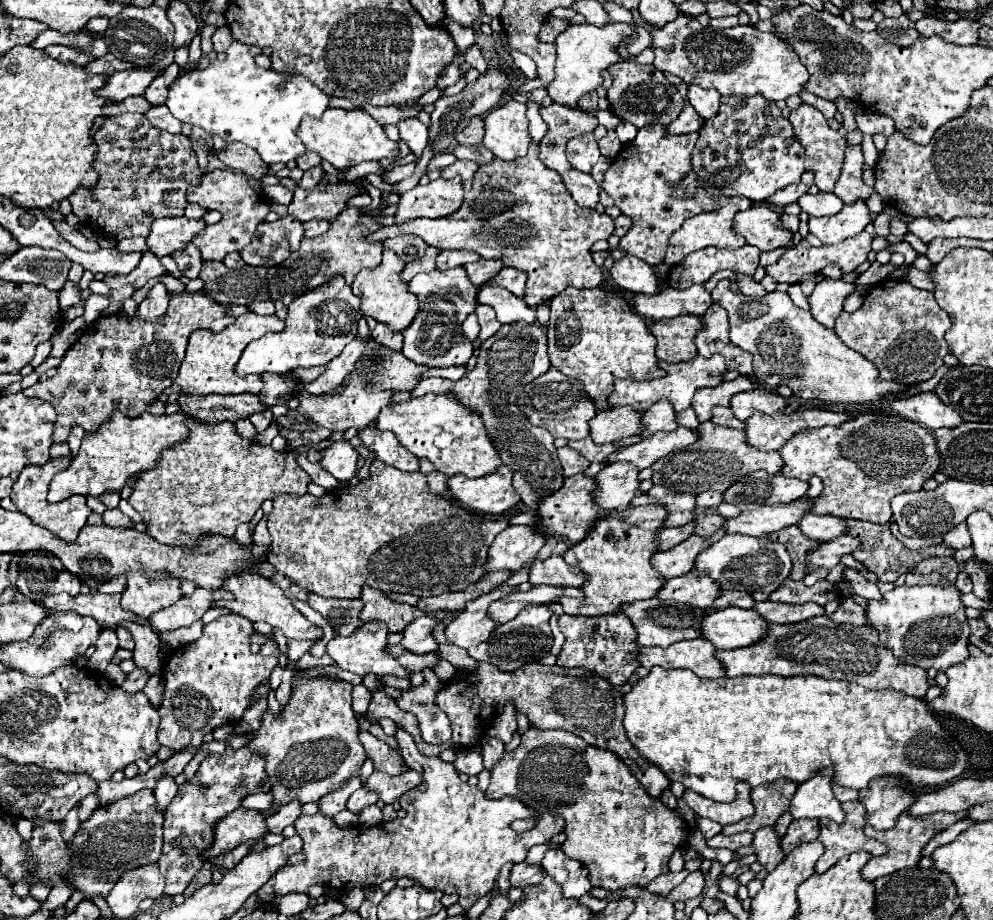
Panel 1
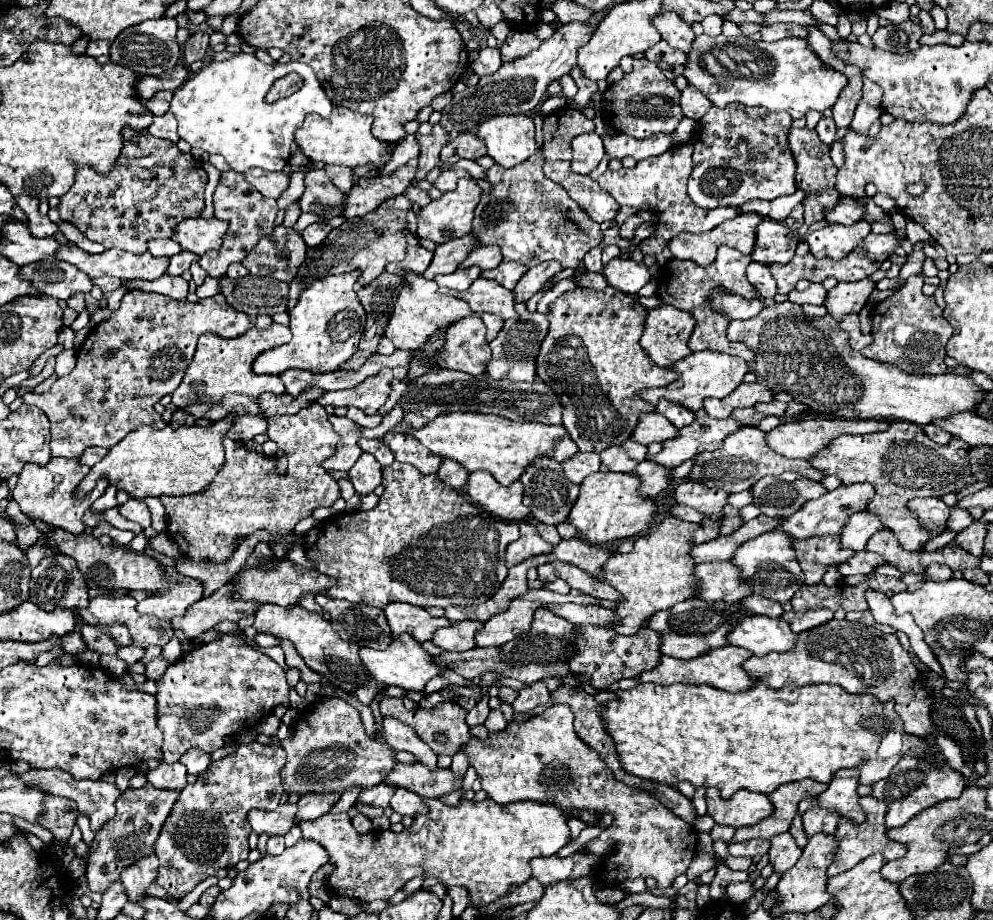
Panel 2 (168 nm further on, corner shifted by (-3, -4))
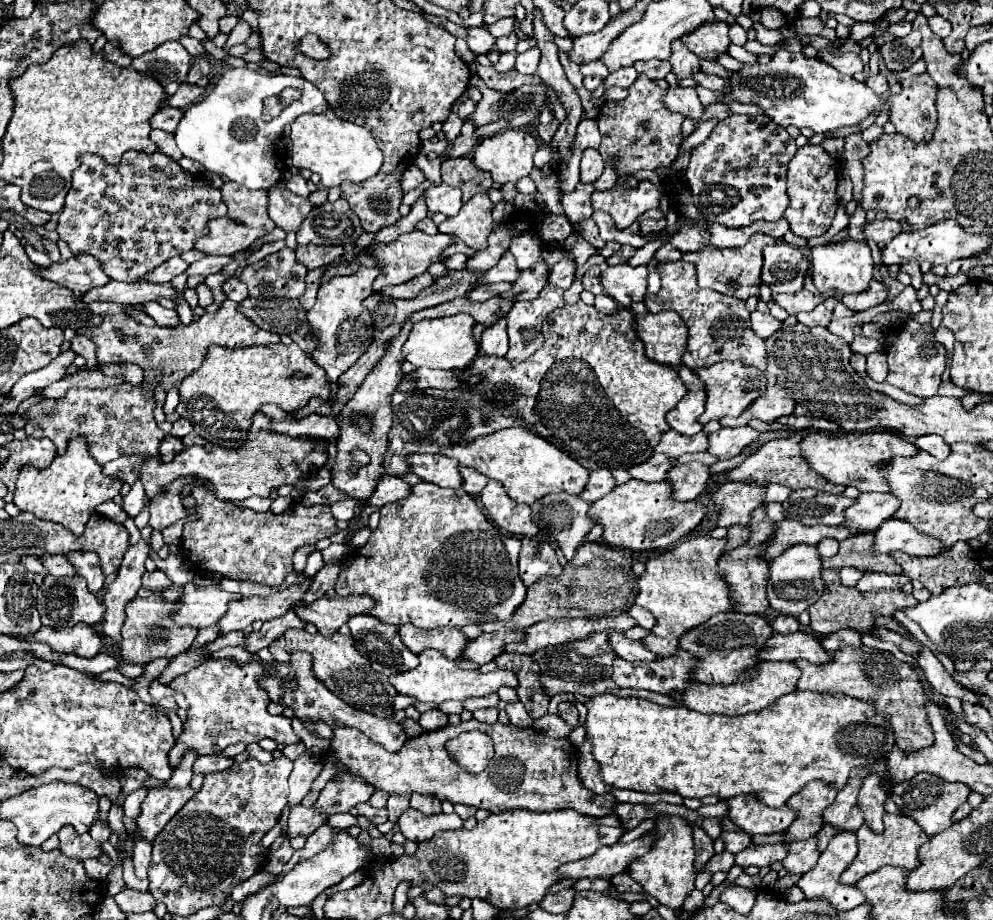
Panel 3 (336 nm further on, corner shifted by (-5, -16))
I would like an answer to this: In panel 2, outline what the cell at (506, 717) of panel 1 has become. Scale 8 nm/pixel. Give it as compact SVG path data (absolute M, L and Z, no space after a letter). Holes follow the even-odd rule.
M543 682L537 684L529 684L519 692L519 698L513 702L513 710L515 712L529 712L539 704L547 704L549 702L549 690Z

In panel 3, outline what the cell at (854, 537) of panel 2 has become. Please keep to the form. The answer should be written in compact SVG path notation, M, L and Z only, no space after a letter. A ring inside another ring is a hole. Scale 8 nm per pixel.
M885 520L877 534L875 534L875 546L873 552L887 554L887 552L905 552L911 556L937 556L943 552L941 540L921 534L917 528L913 528L905 520Z

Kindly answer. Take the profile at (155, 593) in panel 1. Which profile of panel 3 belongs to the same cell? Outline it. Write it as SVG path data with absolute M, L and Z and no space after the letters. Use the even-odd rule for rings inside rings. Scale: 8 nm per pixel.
M193 582L185 584L183 596L179 598L181 606L173 614L177 624L191 624L195 628L217 624L219 618L227 612L231 600L241 600L241 594L231 594L221 590L221 586L203 586L195 588Z

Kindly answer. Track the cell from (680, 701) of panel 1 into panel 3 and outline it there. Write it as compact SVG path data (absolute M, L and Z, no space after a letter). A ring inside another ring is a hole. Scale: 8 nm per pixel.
M791 692L787 696L781 696L775 704L767 706L761 712L751 712L751 714L739 714L739 716L707 716L707 714L699 714L693 712L689 708L667 708L667 706L659 706L655 702L643 700L643 698L617 698L613 694L599 694L593 696L585 702L587 706L587 720L585 720L585 738L591 742L593 746L593 758L599 762L601 766L601 778L605 784L613 786L613 788L623 788L623 790L637 790L637 792L677 792L683 798L705 798L705 796L719 796L721 800L729 800L731 796L741 796L741 794L757 794L767 790L767 806L771 808L779 808L783 806L795 792L799 792L799 788L803 788L807 782L811 780L823 780L831 786L835 786L837 790L843 788L849 780L849 772L851 768L861 768L865 766L869 760L879 758L877 756L859 756L859 754L849 754L849 752L887 752L893 746L893 732L889 728L889 722L885 718L881 718L873 706L865 700L857 700L851 696L833 696L829 692Z

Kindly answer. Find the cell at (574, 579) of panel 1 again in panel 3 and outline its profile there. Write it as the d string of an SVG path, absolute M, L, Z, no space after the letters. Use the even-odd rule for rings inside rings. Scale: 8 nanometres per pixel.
M633 606L633 608L629 610L629 616L633 616L641 628L647 628L647 630L651 630L651 628L655 626L655 616L651 616L651 612L647 612L645 608Z

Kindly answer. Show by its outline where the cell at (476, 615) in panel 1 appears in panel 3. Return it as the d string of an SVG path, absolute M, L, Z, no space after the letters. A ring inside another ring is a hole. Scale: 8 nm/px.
M621 614L615 618L597 618L597 620L587 620L587 618L577 618L577 620L543 620L539 624L529 626L527 638L521 644L507 644L507 652L517 652L517 654L533 654L537 650L549 648L549 646L559 646L567 644L571 640L583 640L595 632L607 632L607 630L619 630L625 632L629 628L637 626L637 622L629 614Z

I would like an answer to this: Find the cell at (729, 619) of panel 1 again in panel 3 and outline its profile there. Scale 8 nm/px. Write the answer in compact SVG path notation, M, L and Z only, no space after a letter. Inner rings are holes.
M795 632L795 634L773 634L765 648L759 652L759 660L807 660L811 664L825 664L831 660L831 654L823 650L819 644L819 638L807 632Z

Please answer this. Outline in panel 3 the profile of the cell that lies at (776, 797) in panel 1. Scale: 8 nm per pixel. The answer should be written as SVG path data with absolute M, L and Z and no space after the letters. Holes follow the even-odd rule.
M813 780L811 784L803 786L795 796L789 798L787 806L799 810L797 820L785 830L787 842L793 840L805 840L815 836L823 828L823 810L835 800L837 790L831 788L831 784L819 784L819 780Z

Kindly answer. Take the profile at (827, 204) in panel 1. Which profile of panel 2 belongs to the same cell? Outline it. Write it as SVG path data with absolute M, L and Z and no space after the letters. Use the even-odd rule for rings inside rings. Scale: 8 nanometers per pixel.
M841 198L829 212L825 212L825 222L829 224L853 224L863 220L865 206L857 204L853 198Z

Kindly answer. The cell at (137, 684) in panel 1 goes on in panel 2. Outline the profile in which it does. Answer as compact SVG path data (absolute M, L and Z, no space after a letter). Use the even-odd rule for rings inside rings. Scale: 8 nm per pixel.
M153 658L153 660L145 666L145 678L157 682L157 680L163 676L165 668L167 668L167 660L163 660L163 658Z

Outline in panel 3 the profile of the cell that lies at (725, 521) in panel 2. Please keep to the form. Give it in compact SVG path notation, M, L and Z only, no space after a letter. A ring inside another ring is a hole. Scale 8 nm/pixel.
M761 506L761 508L757 508L757 510L753 512L753 520L751 520L749 528L751 528L751 538L749 538L747 544L749 544L749 546L755 546L755 544L767 542L767 540L773 536L773 532L775 532L775 522L771 522L771 520L767 518L765 508Z

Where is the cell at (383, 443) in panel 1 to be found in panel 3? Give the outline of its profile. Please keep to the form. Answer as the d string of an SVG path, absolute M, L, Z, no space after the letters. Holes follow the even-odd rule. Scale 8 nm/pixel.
M411 454L411 456L407 456L407 462L409 462L411 470L425 482L445 486L445 488L457 488L463 484L463 478L459 474L459 462L451 460L447 456Z

